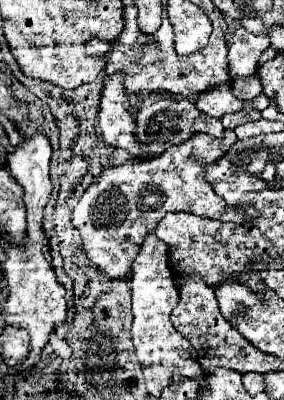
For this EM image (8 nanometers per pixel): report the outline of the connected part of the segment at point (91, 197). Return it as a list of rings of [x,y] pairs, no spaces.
[[[225,129],[223,138],[219,139],[197,133],[178,146],[170,146],[158,158],[146,162],[128,160],[120,166],[104,168],[100,178],[84,192],[72,212],[72,224],[80,230],[82,246],[92,264],[96,264],[108,278],[128,276],[144,236],[154,230],[168,212],[194,212],[198,216],[238,224],[246,222],[246,218],[258,216],[252,206],[226,206],[226,202],[218,198],[212,186],[204,180],[204,164],[220,158],[236,140],[234,131],[229,129]]]

